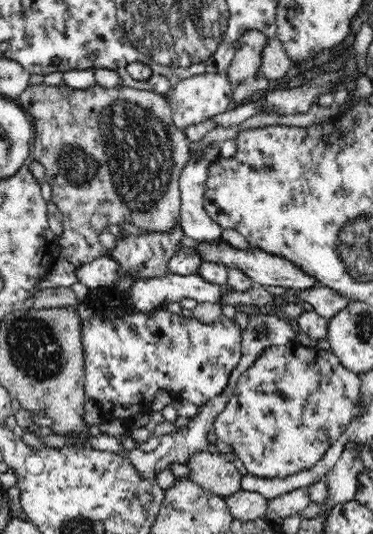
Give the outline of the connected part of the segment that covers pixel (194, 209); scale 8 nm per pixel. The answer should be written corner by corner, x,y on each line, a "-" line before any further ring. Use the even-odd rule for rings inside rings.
211,143
204,149
200,160
189,160
181,170
180,187
180,219
179,224
184,235
198,242
210,242
221,239
221,226
213,221
203,208
205,181
209,175
209,165
219,159
220,145

